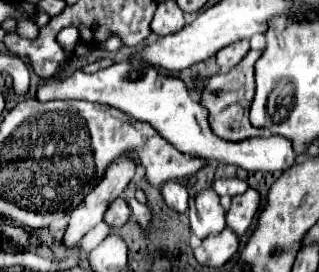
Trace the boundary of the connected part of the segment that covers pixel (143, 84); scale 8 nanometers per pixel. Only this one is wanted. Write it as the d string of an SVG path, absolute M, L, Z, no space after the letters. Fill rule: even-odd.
M129 62L114 63L108 69L96 71L92 75L84 71L74 71L66 79L52 79L46 81L36 91L38 101L52 101L52 99L84 99L92 103L102 103L116 107L124 113L130 113L138 121L150 123L164 139L168 139L178 151L190 153L194 157L202 157L206 161L224 161L246 171L286 171L294 165L298 153L292 149L292 143L280 135L262 135L250 137L242 141L224 141L216 137L208 127L208 113L206 109L188 93L186 85L176 79L168 77L158 69L145 69L140 71ZM138 71L141 76L130 81L129 73Z

